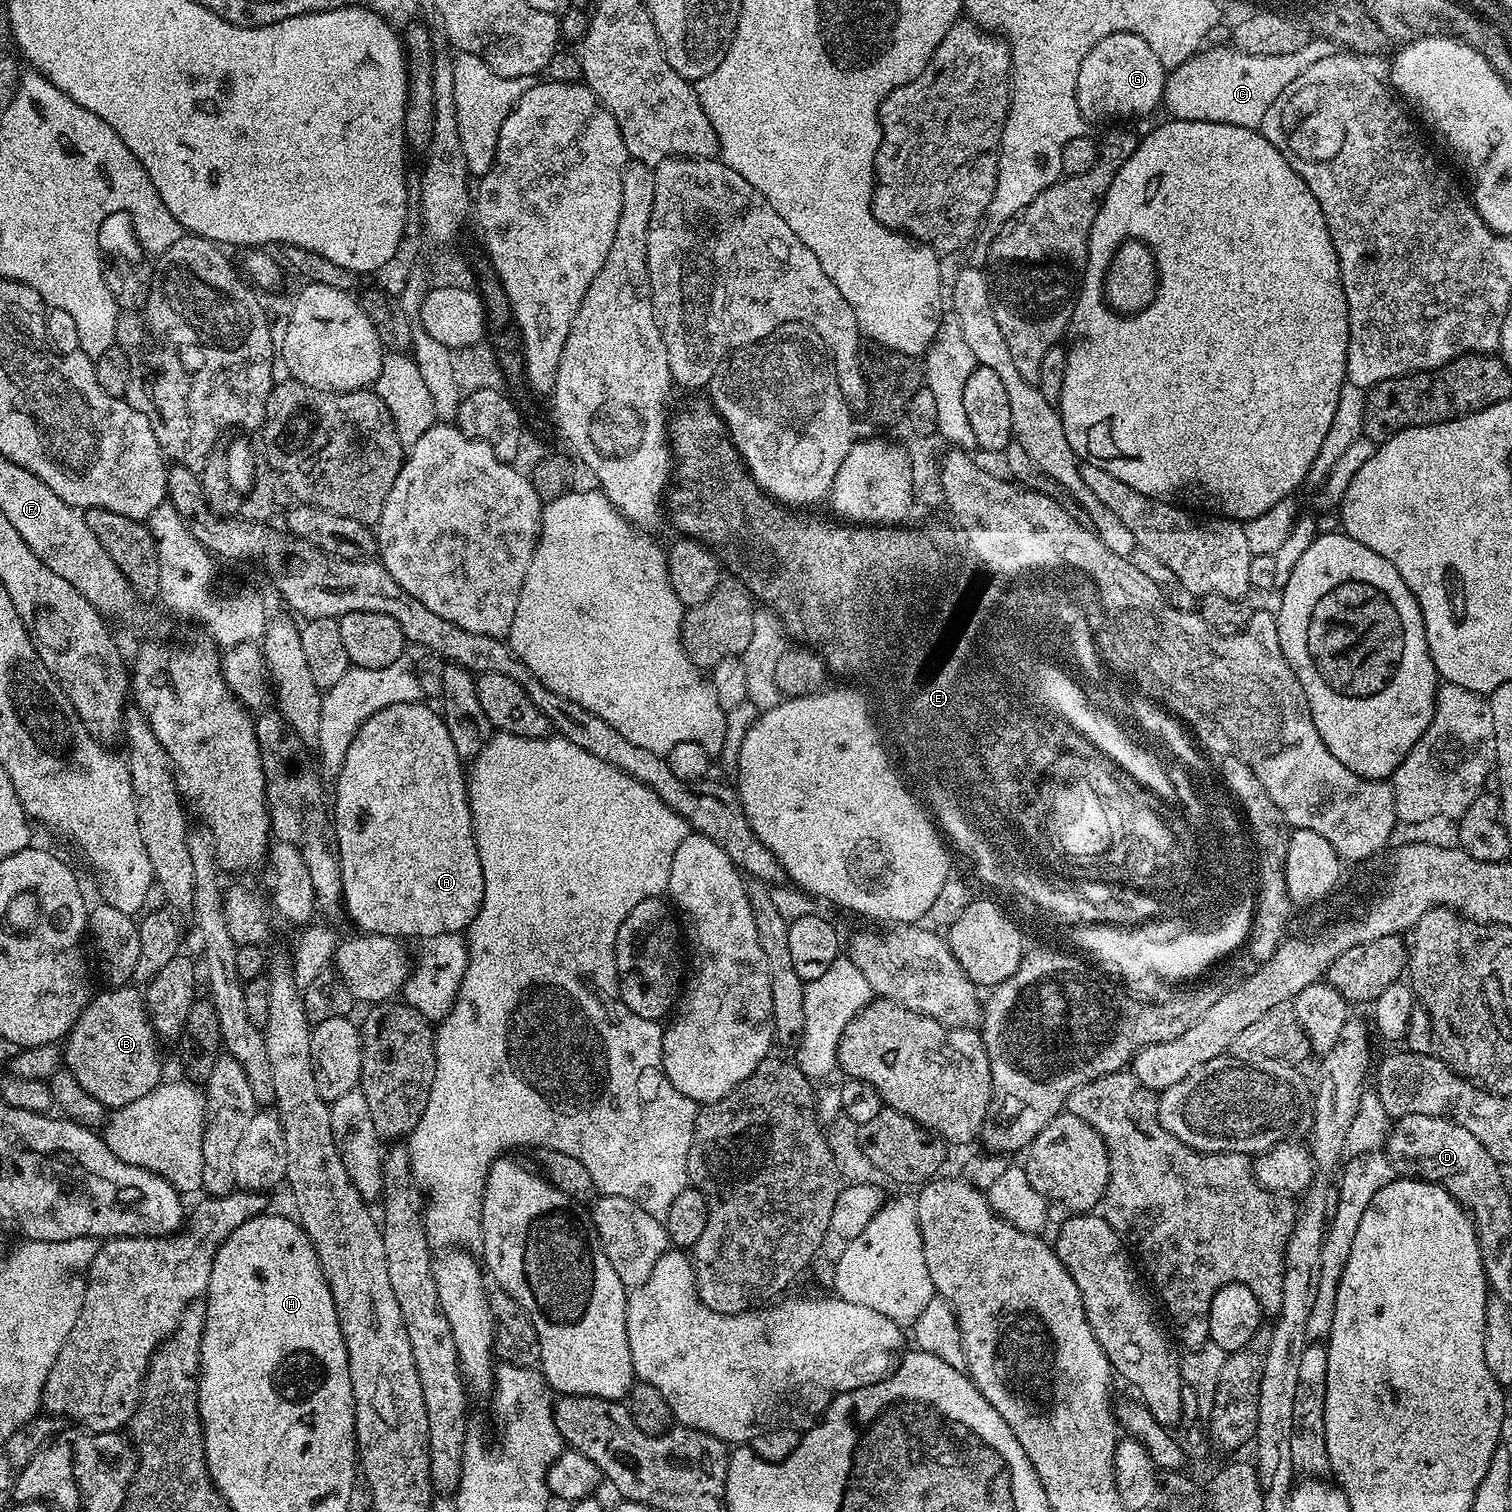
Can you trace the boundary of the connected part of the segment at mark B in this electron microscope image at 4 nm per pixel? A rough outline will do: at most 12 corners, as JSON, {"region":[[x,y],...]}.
{"region":[[141,989],[97,991],[63,1067],[108,1110],[162,1083]]}

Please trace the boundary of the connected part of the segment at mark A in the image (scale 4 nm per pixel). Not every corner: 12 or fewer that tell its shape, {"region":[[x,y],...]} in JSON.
{"region":[[431,703],[366,718],[340,767],[343,907],[463,933],[484,875]]}

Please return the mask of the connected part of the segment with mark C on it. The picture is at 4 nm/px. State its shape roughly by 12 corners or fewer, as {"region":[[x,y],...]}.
{"region":[[1201,50],[1167,73],[1168,116],[1259,129],[1274,98],[1337,55]]}

